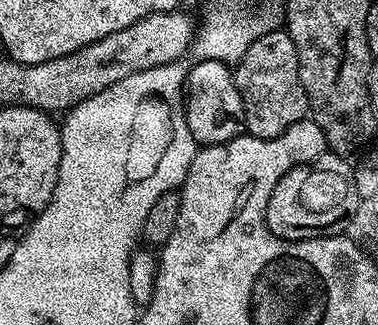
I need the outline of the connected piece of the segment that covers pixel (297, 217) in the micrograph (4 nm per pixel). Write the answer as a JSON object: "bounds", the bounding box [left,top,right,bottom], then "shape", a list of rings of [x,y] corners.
{"bounds":[265,152,359,242],"shape":[[[332,152],[320,154],[315,160],[302,162],[299,166],[292,166],[286,174],[275,184],[271,196],[267,200],[265,209],[265,223],[275,236],[298,242],[304,238],[324,238],[332,235],[333,230],[353,209],[358,209],[359,201],[353,184],[353,173],[350,163],[347,164],[342,155]]]}

